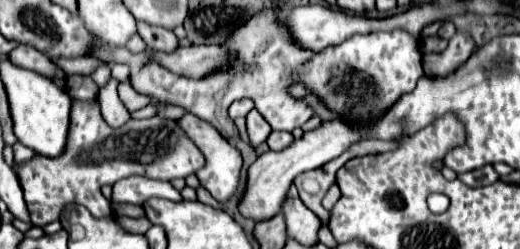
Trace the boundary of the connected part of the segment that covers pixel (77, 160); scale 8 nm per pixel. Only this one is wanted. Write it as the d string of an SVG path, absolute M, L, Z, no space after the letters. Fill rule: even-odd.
M75 101L73 125L69 129L69 153L65 153L65 157L49 159L37 155L33 161L19 165L21 187L33 225L43 227L51 221L59 221L65 205L73 203L87 207L89 213L97 219L113 217L111 201L103 197L101 185L115 185L119 179L129 175L143 175L159 181L185 179L187 175L195 175L205 167L201 149L193 145L193 141L185 135L183 127L175 119L133 119L127 125L113 129L103 121L97 105L91 101Z

